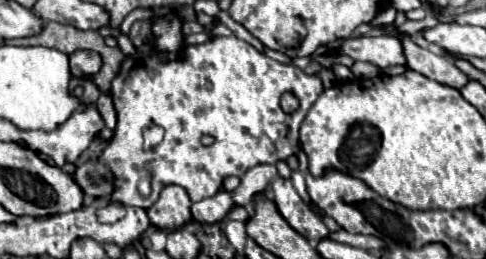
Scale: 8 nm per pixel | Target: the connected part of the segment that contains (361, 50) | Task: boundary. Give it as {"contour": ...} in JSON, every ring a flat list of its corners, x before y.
{"contour":[[389,35,351,37,337,49,337,53,345,53,353,59,375,63,379,69,387,69,391,65,405,65,403,47,399,47,399,39]]}

